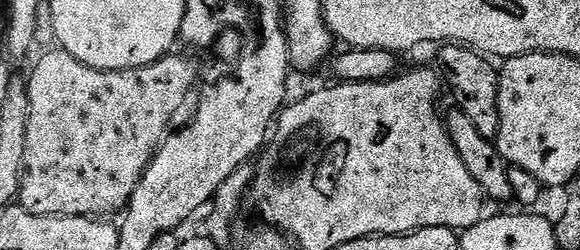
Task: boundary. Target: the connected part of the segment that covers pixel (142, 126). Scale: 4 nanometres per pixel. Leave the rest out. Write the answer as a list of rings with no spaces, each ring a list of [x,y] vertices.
[[[49,49],[45,56],[33,67],[33,72],[27,75],[29,88],[29,124],[27,125],[27,153],[25,168],[21,178],[21,194],[19,206],[32,215],[88,215],[90,217],[109,217],[112,211],[120,212],[129,206],[129,199],[135,193],[143,173],[149,167],[158,147],[161,146],[170,130],[169,122],[177,115],[177,110],[185,103],[185,94],[197,83],[197,67],[185,55],[170,53],[165,58],[151,65],[143,65],[126,71],[100,71],[91,65],[83,65],[75,57],[60,49]]]

